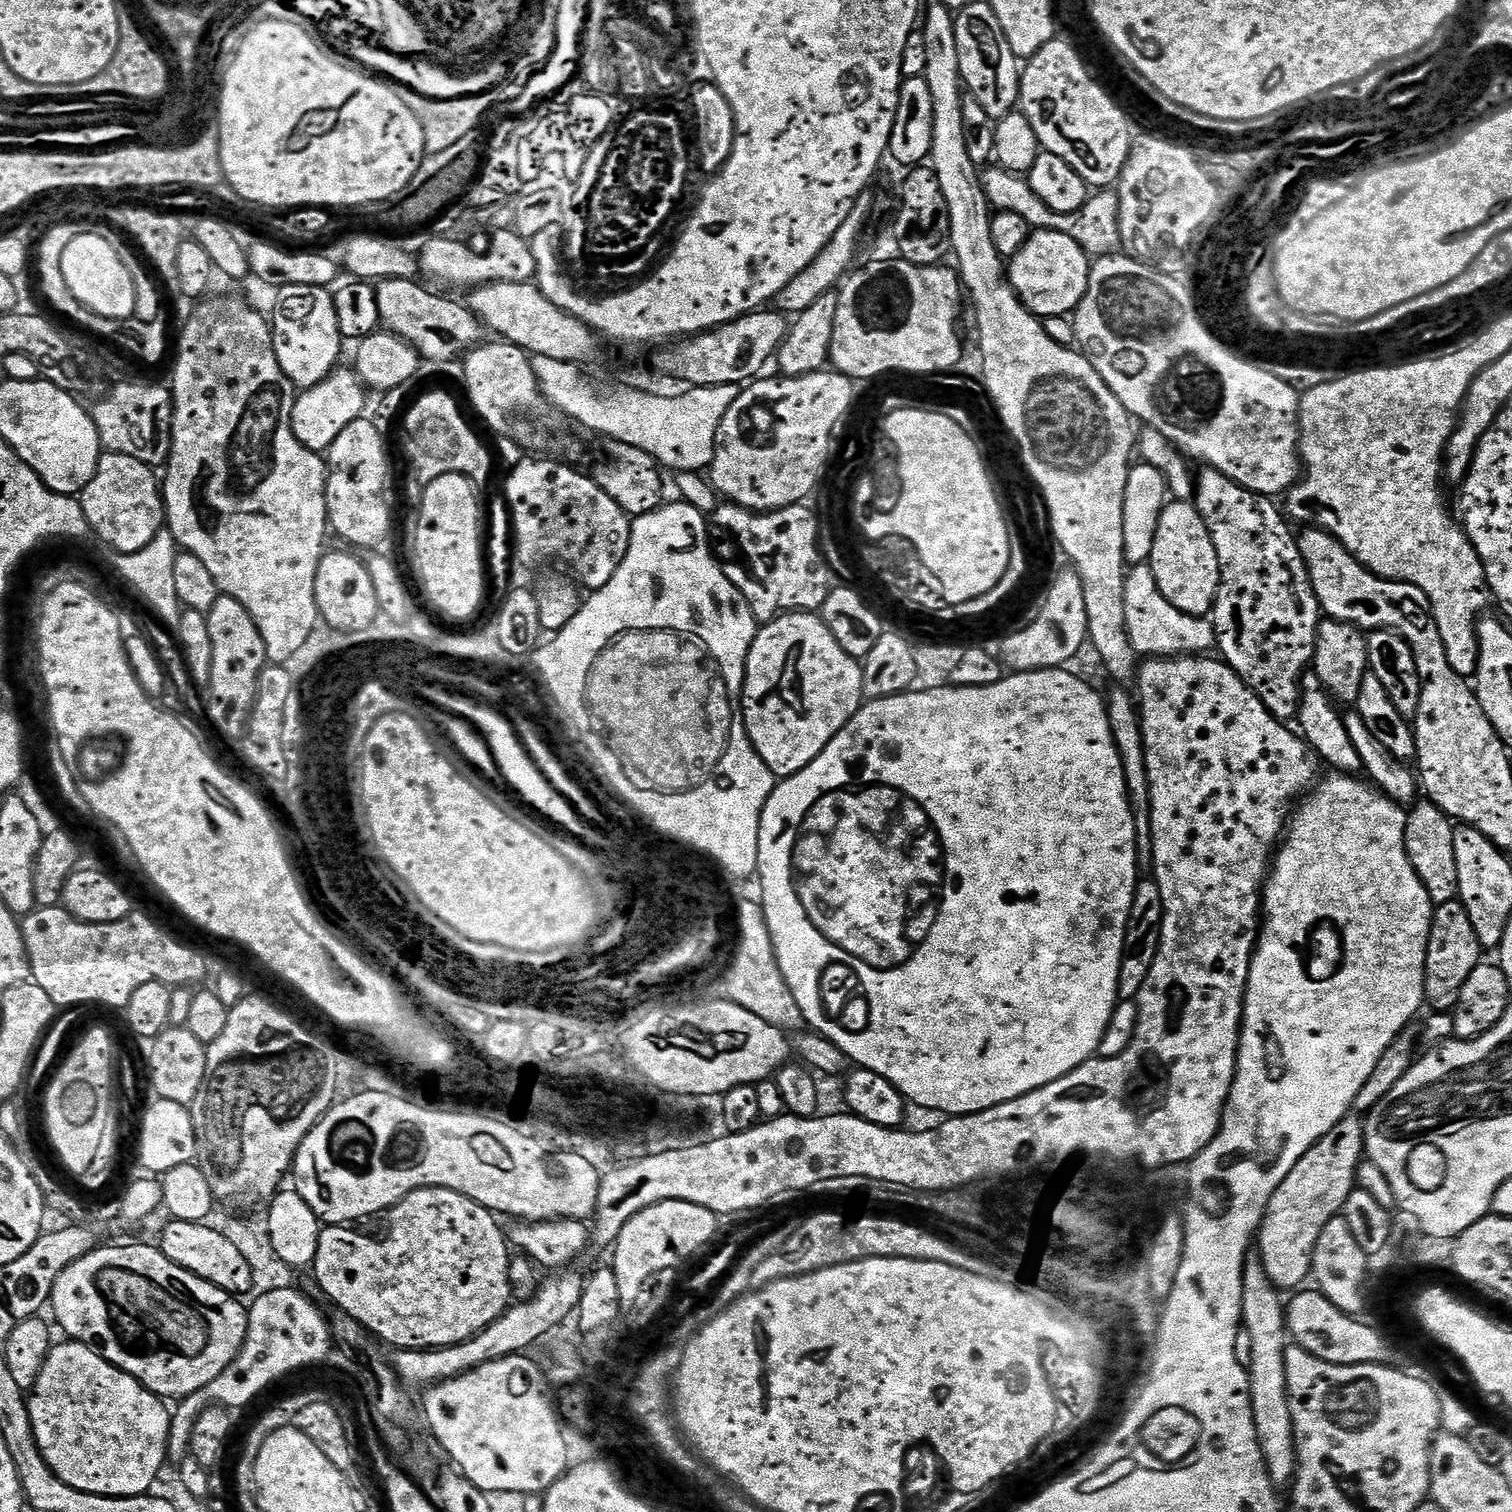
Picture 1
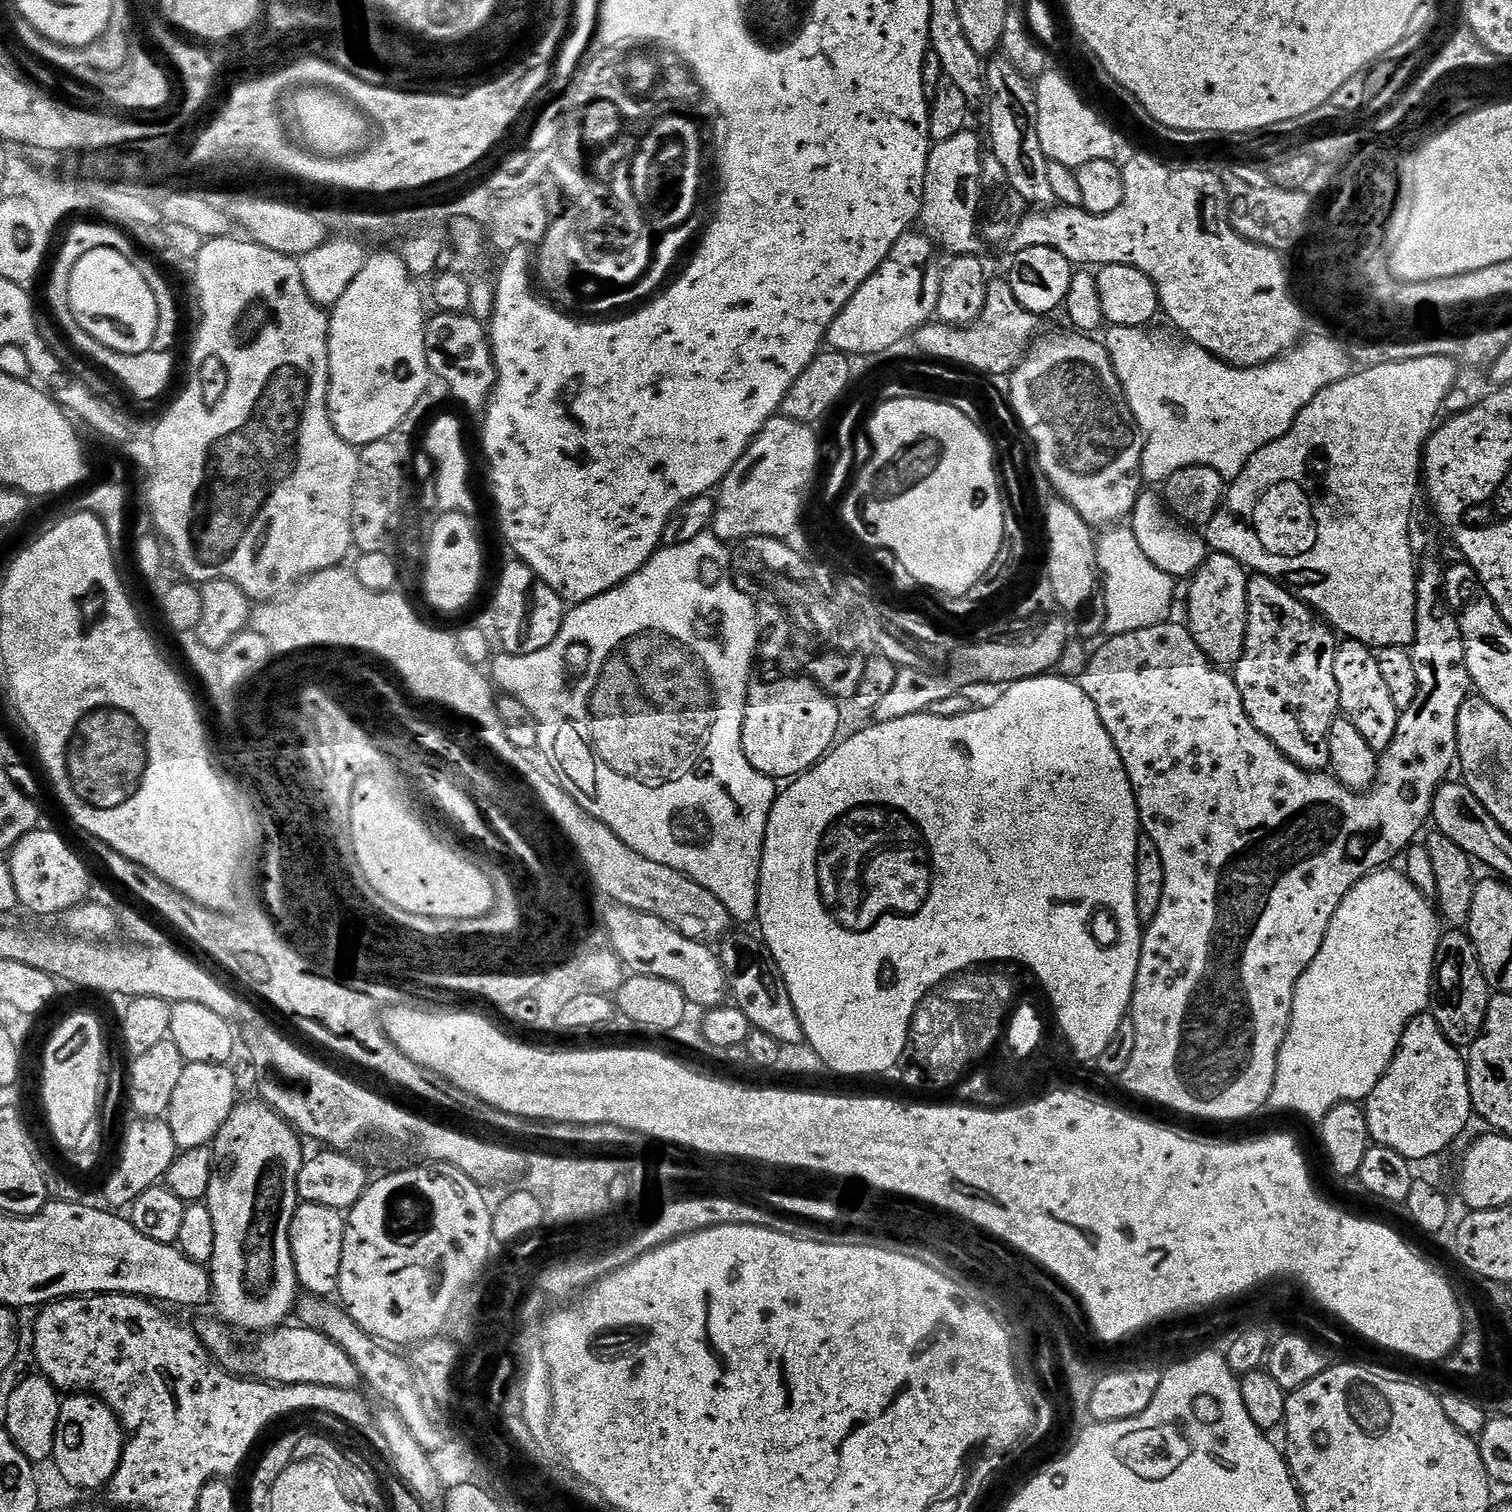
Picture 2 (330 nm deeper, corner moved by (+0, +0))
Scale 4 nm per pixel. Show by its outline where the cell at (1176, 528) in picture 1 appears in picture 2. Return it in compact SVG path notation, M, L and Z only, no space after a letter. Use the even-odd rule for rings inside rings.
M1212 552L1191 577L1186 628L1217 666L1235 666L1242 658L1248 630L1248 577L1243 564L1221 552Z

